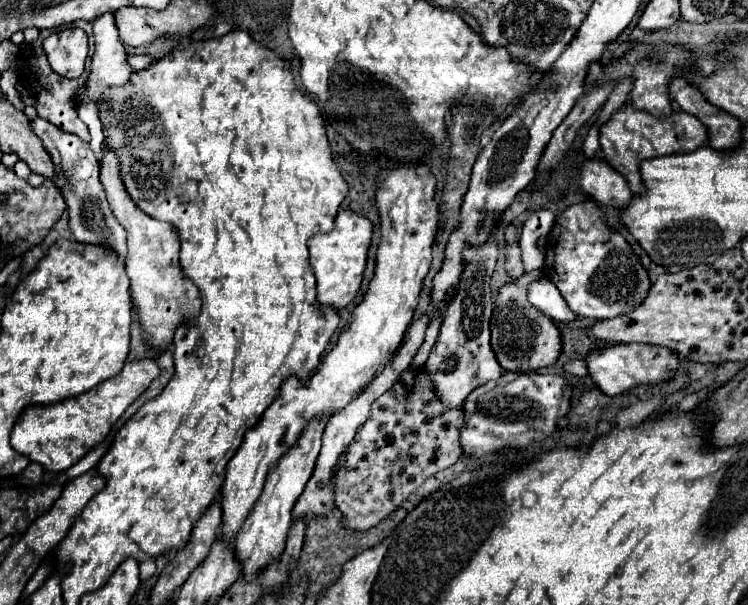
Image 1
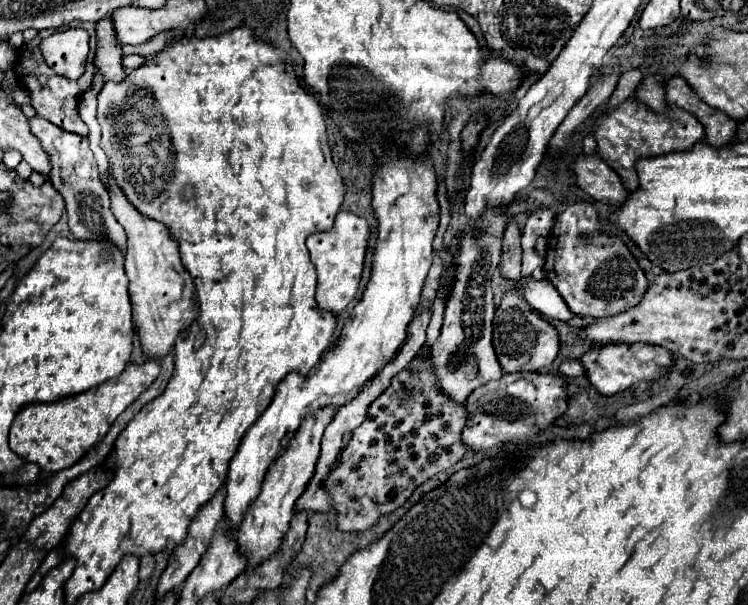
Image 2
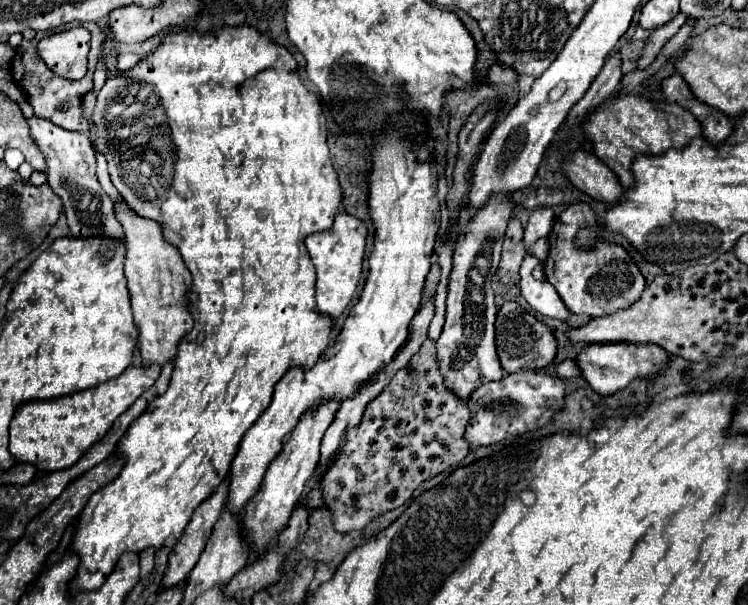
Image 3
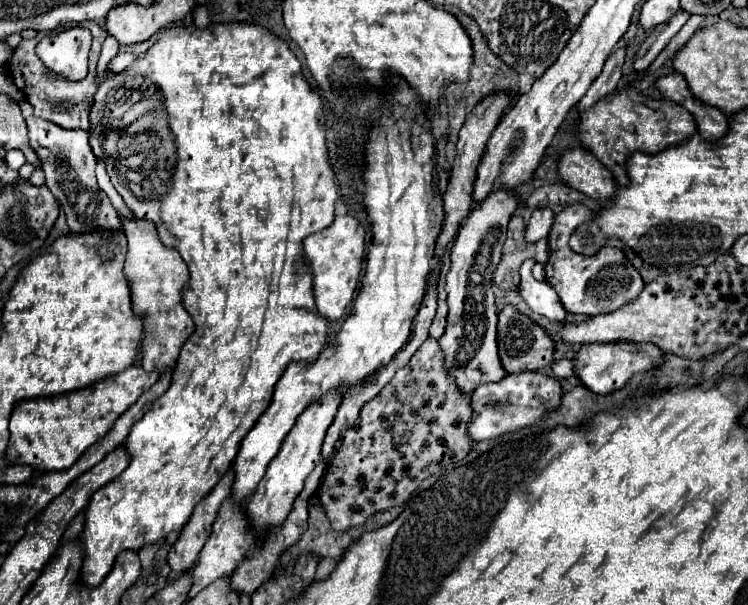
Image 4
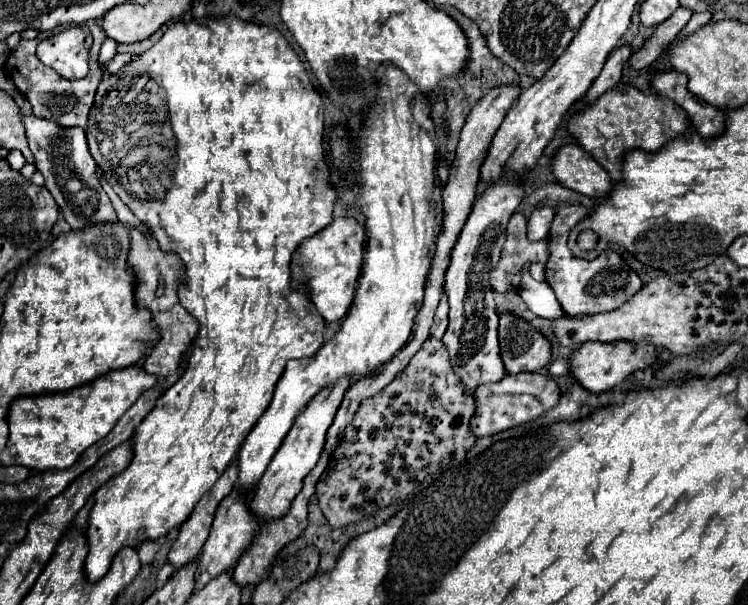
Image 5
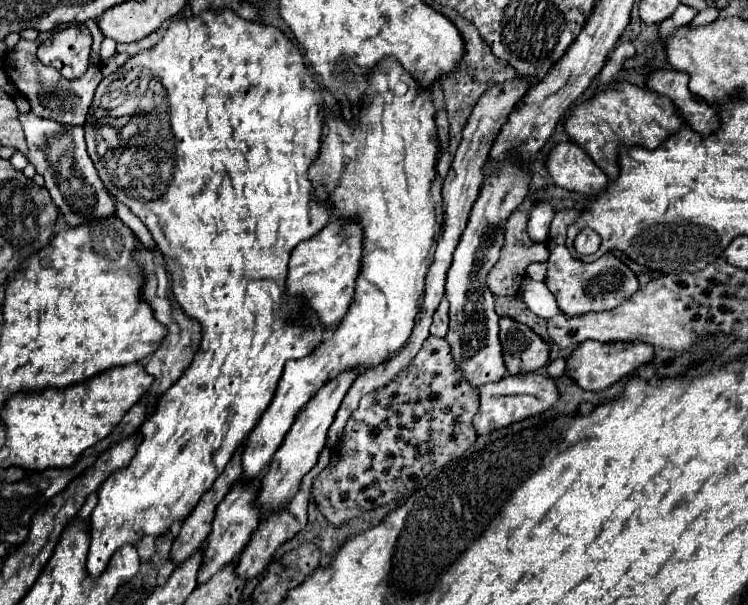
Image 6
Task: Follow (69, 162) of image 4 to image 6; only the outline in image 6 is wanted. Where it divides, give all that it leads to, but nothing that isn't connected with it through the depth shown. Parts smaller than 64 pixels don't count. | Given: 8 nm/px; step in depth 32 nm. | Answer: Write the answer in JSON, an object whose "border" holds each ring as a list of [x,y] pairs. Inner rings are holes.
{"border":[[[20,114],[20,122],[24,126],[24,134],[30,150],[28,160],[34,164],[36,172],[44,176],[46,188],[54,204],[60,208],[64,220],[74,228],[86,222],[112,218],[116,214],[114,202],[104,190],[100,176],[96,176],[96,168],[86,152],[84,130],[80,126],[64,126],[58,124],[56,120],[38,118],[34,114]]]}

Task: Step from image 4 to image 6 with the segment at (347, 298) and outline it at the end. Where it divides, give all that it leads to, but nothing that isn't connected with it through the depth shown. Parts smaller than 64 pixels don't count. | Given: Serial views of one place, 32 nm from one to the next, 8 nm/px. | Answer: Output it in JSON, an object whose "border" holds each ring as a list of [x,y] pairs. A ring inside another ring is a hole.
{"border":[[[334,218],[316,236],[304,240],[290,258],[286,290],[294,296],[304,296],[322,324],[332,324],[344,318],[356,288],[362,258],[362,228],[354,220]]]}

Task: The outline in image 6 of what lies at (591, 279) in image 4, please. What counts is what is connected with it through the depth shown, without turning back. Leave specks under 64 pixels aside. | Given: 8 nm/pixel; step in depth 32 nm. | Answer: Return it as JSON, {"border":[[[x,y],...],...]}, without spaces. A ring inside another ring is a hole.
{"border":[[[582,208],[558,210],[554,220],[552,220],[550,238],[548,238],[550,258],[548,258],[546,286],[556,296],[560,310],[568,316],[612,310],[612,308],[620,306],[624,300],[628,300],[640,288],[636,274],[624,262],[620,262],[620,258],[616,258],[612,252],[606,252],[596,262],[582,262],[582,260],[574,260],[570,256],[570,252],[566,248],[566,232],[572,226],[572,222],[576,222],[582,216],[582,212],[584,212]],[[590,308],[604,308],[604,310],[590,310]]]}

